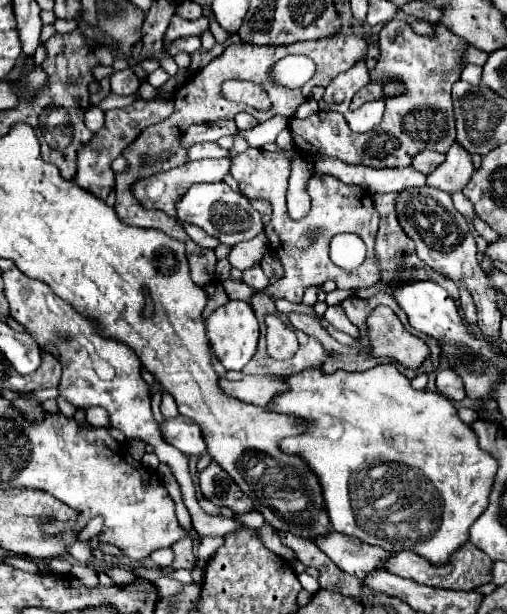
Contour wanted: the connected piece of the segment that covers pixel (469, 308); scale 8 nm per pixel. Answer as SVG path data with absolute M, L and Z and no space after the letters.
M457 282L457 286L459 286L459 292L461 292L461 296L459 296L459 302L461 302L461 308L463 308L463 314L465 314L465 320L467 320L467 324L471 326L471 330L475 330L477 326L475 326L475 322L477 322L477 312L475 312L475 304L473 304L473 298L469 296L469 290L465 288L465 284L463 282Z

